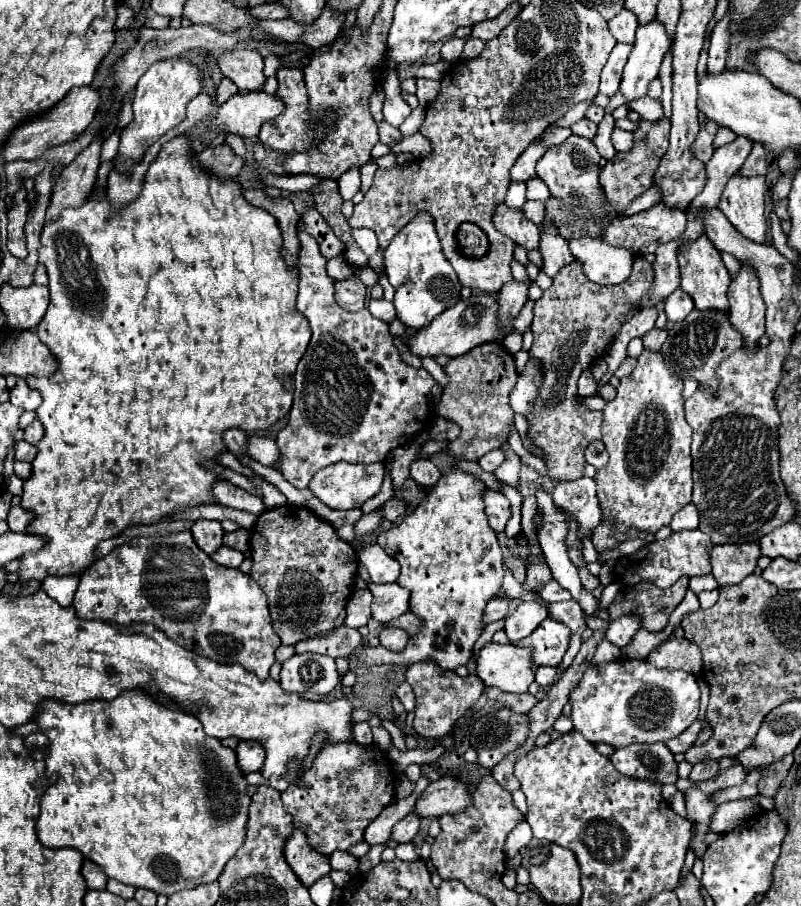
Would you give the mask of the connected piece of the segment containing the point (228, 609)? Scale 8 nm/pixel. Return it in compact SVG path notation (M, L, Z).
M189 530L169 536L135 538L113 548L107 556L99 558L83 572L73 606L77 616L83 620L109 620L123 626L129 622L153 624L179 646L225 664L243 664L263 680L269 678L269 668L275 662L275 650L281 644L279 636L271 628L267 598L257 582L251 584L249 574L243 574L241 570L215 564L203 550L199 550Z

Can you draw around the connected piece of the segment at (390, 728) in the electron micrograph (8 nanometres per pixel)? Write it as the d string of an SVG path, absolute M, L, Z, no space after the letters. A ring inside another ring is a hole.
M388 720L382 721L382 727L384 727L391 735L392 742L395 745L396 748L399 748L401 752L405 752L407 750L407 746L405 745L405 739L403 737L403 734L399 728L395 726L392 722L389 722Z

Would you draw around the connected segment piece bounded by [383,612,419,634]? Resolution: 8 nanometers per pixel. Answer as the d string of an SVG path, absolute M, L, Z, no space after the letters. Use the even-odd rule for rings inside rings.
M407 612L407 614L383 624L383 626L397 626L401 630L407 630L409 634L415 634L415 632L419 632L419 618L413 612Z

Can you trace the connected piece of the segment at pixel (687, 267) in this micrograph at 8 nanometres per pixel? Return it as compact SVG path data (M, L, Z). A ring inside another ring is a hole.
M707 236L697 238L691 246L679 252L679 266L681 266L681 288L693 298L695 308L699 310L721 310L727 312L727 290L731 284L729 272L721 260L721 254L711 246Z

